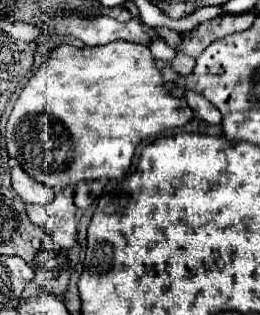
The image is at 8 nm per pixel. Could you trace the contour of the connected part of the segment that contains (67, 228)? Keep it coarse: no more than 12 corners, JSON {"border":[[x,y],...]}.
{"border":[[60,188],[48,206],[28,204],[28,216],[56,246],[76,246],[74,188]]}

